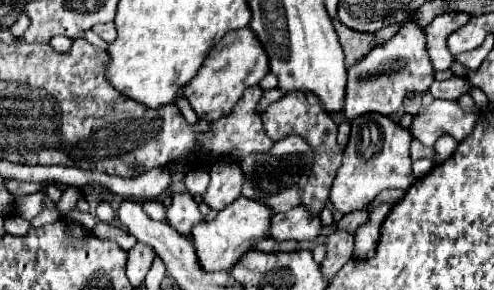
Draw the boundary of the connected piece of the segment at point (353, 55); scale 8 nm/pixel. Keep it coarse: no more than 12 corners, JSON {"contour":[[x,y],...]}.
{"contour":[[333,24],[345,52],[347,68],[375,46],[391,40],[403,24],[385,26],[375,34],[355,34]]}

